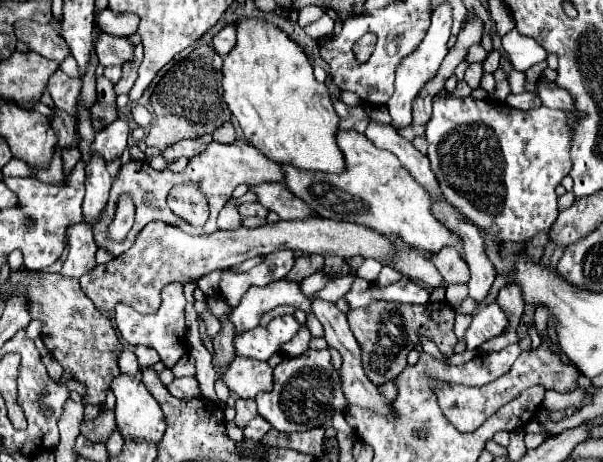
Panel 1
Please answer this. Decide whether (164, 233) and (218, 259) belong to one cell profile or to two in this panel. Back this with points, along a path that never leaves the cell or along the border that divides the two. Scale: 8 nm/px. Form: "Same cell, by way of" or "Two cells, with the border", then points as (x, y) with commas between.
Same cell, by way of (196, 245)

